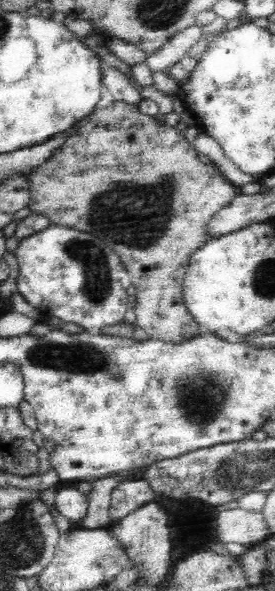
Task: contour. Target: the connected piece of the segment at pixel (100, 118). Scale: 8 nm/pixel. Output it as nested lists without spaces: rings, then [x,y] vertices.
[[[117,101],[103,108],[96,108],[85,122],[77,125],[77,128],[73,127],[73,132],[66,137],[65,142],[66,144],[58,149],[58,152],[50,157],[50,160],[42,162],[41,165],[34,168],[33,173],[28,177],[32,196],[28,207],[31,212],[39,216],[46,216],[51,221],[50,225],[60,225],[94,234],[97,238],[105,241],[109,248],[112,248],[120,256],[125,269],[129,271],[132,284],[136,287],[134,308],[136,320],[133,325],[143,328],[149,334],[149,338],[177,344],[178,341],[189,340],[190,337],[197,336],[200,332],[200,326],[189,314],[184,303],[183,273],[188,267],[190,256],[207,241],[205,240],[205,225],[209,225],[215,213],[226,208],[237,195],[241,194],[240,188],[237,188],[225,176],[222,176],[219,167],[210,164],[202,157],[199,158],[194,146],[187,141],[181,131],[167,124],[157,123],[155,117],[141,112],[137,105]]]

